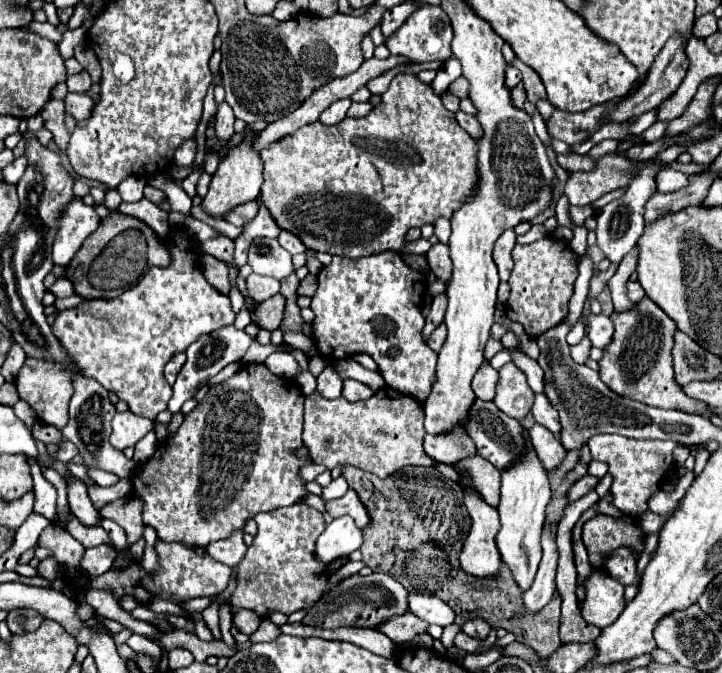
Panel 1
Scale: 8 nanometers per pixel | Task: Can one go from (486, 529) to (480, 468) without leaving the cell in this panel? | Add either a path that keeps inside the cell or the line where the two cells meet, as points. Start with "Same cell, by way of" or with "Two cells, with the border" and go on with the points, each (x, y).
Two cells, with the border (463, 467), (470, 472), (473, 486), (483, 497), (483, 500), (489, 506), (497, 508)

